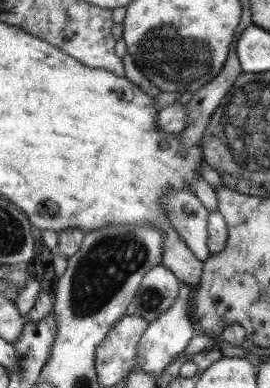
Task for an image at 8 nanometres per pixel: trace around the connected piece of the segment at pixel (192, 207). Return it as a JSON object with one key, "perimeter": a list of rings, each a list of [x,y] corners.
{"perimeter":[[[170,189],[161,198],[170,225],[173,225],[189,250],[203,262],[208,258],[209,250],[206,249],[206,209],[191,191]]]}

